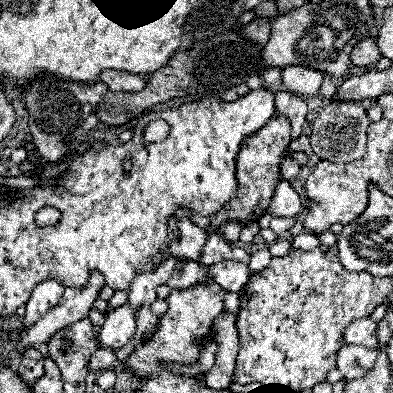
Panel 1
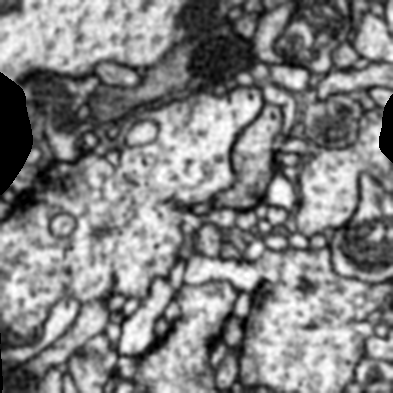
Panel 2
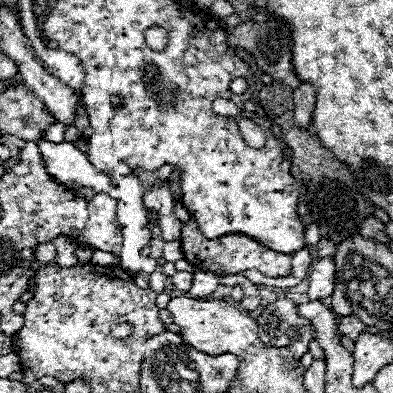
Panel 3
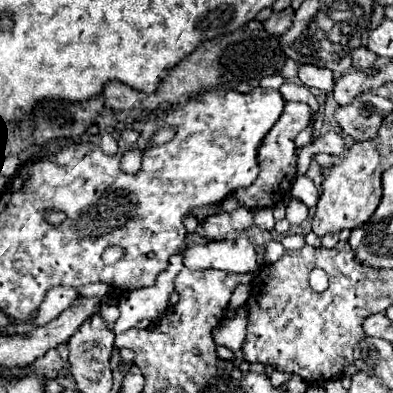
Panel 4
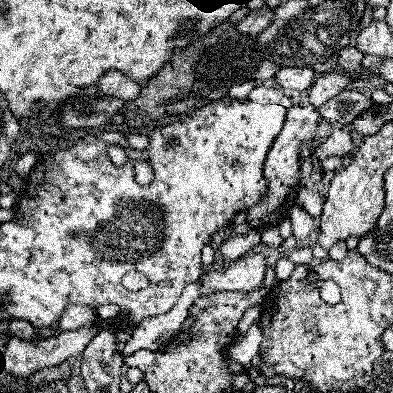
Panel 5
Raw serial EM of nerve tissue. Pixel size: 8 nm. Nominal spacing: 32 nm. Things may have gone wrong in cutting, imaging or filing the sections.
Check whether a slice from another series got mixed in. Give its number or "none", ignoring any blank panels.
none

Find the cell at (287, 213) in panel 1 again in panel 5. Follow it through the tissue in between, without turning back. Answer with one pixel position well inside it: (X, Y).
(313, 204)

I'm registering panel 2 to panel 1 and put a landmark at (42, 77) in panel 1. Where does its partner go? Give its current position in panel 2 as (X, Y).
(29, 67)

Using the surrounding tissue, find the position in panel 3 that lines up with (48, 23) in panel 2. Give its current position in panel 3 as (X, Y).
(340, 22)

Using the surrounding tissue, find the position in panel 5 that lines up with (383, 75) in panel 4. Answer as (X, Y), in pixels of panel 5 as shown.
(367, 72)

